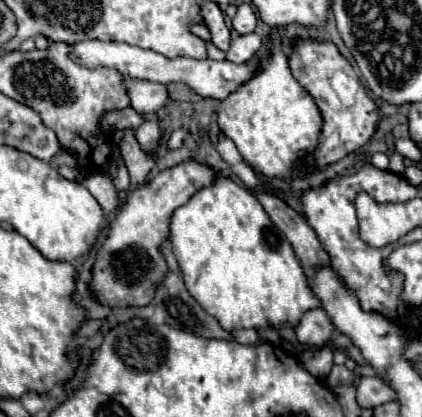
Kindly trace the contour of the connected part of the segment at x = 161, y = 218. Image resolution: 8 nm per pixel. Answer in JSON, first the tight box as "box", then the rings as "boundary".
{"box":[87,161,215,307],"boundary":[[[187,161],[173,169],[161,171],[155,179],[139,185],[127,195],[125,205],[117,211],[109,225],[109,233],[97,251],[91,279],[87,281],[93,297],[107,307],[143,307],[153,301],[155,285],[165,277],[167,263],[159,245],[167,239],[169,221],[177,207],[185,205],[201,187],[213,183],[215,171],[207,165]]]}

